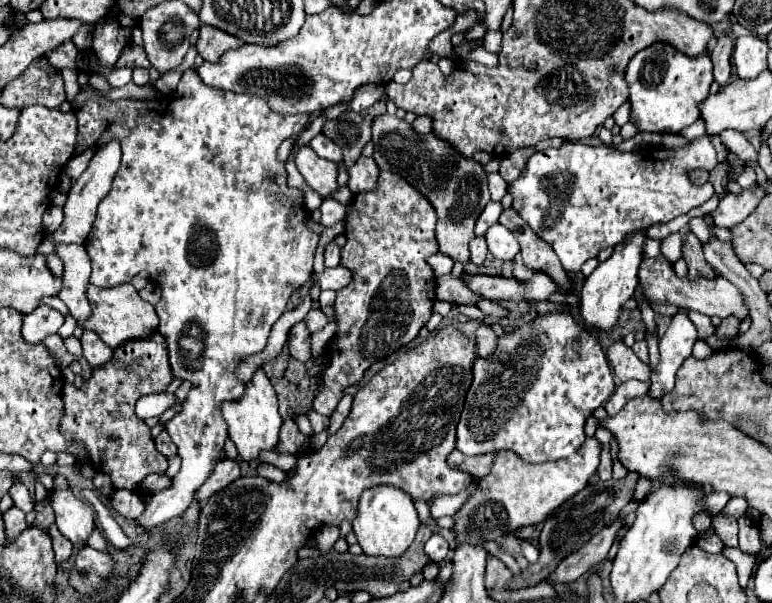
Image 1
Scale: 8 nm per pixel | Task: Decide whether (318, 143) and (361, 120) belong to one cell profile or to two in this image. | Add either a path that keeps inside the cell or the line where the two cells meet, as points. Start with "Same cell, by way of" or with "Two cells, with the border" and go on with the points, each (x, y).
Two cells, with the border (323, 131), (335, 144), (337, 144), (337, 146), (339, 146), (340, 151), (342, 151), (342, 163)

